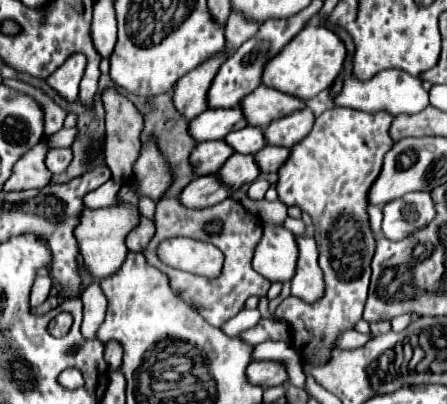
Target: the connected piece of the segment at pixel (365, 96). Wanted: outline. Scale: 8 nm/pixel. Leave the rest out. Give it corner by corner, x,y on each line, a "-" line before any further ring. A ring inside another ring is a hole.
335,26
329,27
344,42
347,55
343,68
343,88
339,92
339,96
335,98
335,106
347,106
347,108
355,108
355,110
363,110
363,112
379,112
379,110
387,110
393,116
399,114
415,114
421,112
423,108
429,106
429,92
423,88
421,80
401,72
401,70
383,70
379,74
375,74
371,80
357,80
352,72
352,55
354,53
354,44
351,36
343,29

